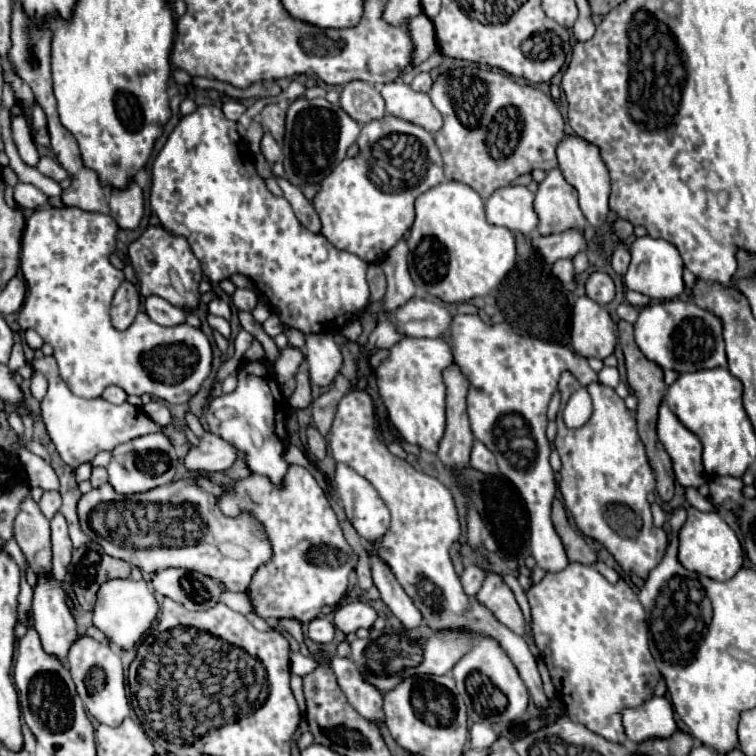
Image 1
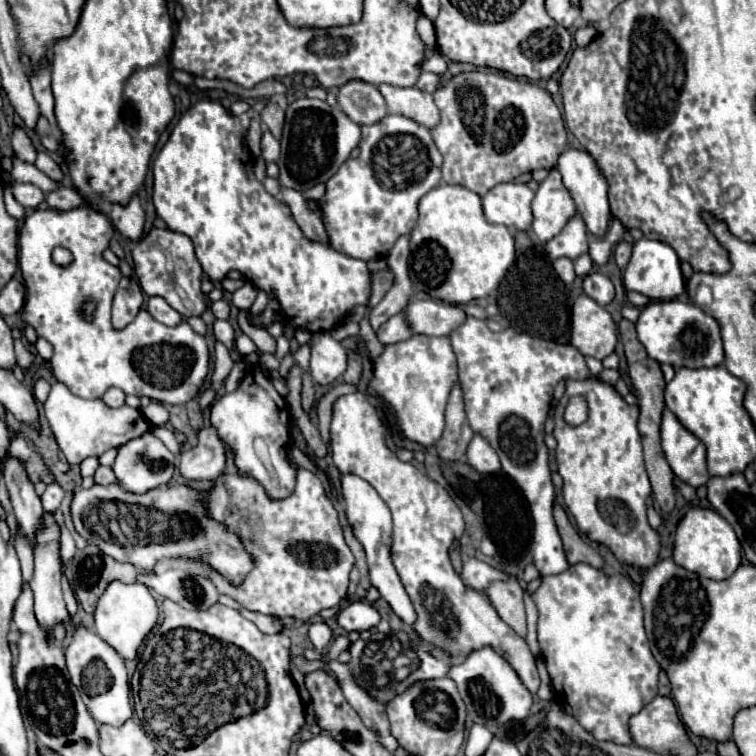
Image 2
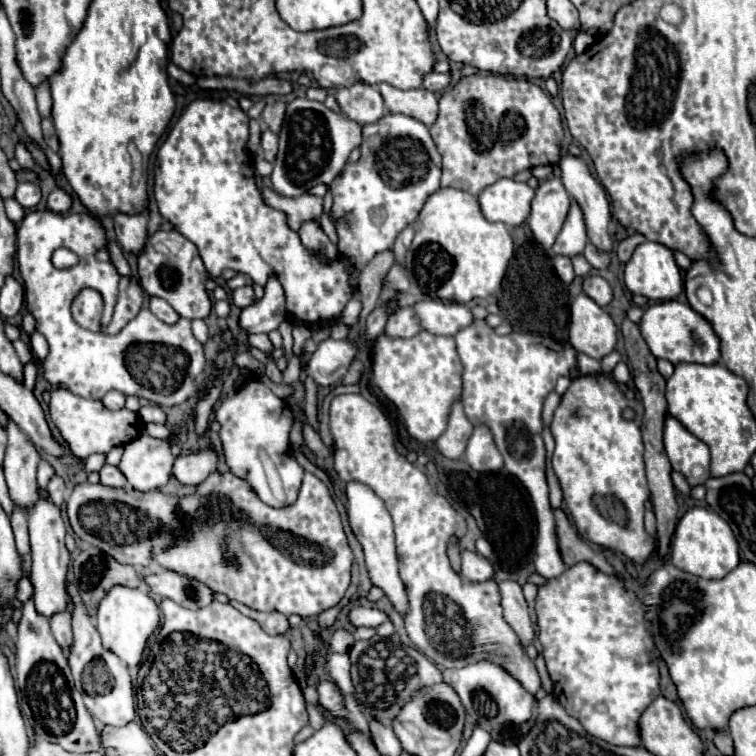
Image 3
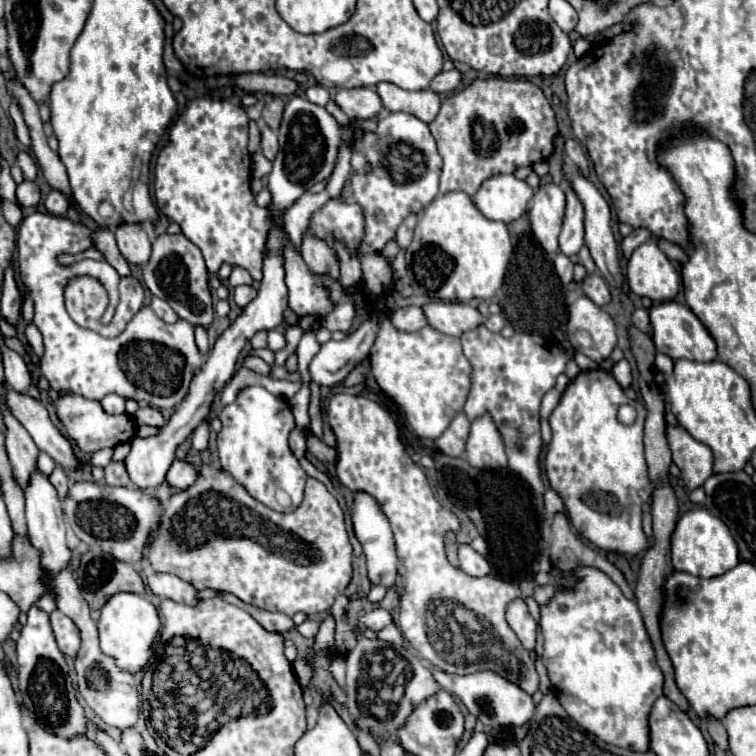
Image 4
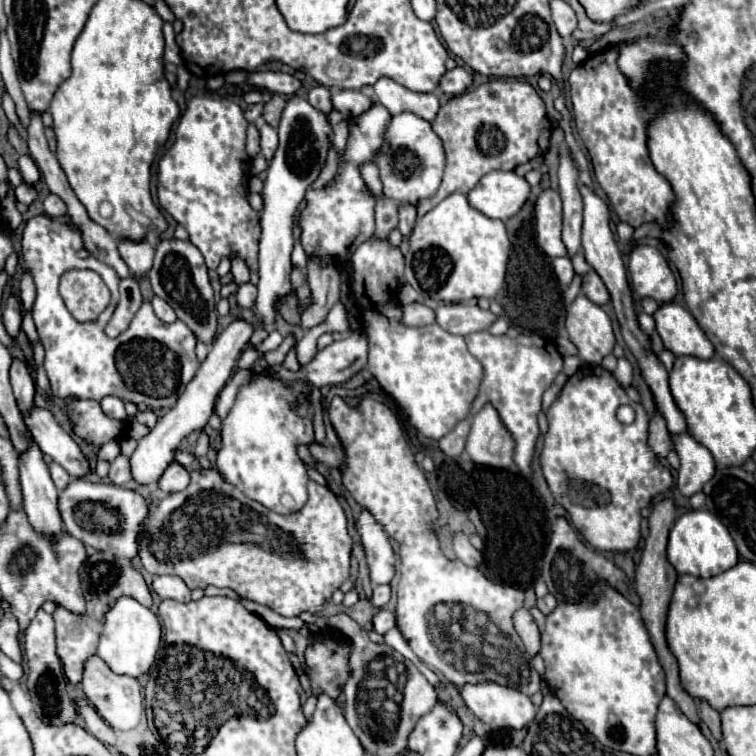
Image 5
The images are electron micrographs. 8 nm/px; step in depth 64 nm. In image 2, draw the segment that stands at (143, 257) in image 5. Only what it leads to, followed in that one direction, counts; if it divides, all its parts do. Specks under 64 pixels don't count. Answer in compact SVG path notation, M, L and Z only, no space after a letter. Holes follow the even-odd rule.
M134 194L128 204L112 204L110 218L122 236L130 240L138 240L144 228L144 210L140 206L138 194Z

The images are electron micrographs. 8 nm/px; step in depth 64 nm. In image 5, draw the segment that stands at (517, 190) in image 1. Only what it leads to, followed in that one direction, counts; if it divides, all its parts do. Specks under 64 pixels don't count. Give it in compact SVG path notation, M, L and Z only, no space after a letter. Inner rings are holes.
M494 170L488 172L472 192L468 192L468 202L488 218L506 222L520 212L528 196L530 186L524 178L514 172Z

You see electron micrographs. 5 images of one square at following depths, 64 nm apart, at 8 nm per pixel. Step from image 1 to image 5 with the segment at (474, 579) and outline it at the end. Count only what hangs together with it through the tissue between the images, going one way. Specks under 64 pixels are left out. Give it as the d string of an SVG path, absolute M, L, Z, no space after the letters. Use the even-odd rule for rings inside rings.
M454 534L454 552L456 552L458 560L462 560L466 566L476 568L482 564L482 554L462 534Z

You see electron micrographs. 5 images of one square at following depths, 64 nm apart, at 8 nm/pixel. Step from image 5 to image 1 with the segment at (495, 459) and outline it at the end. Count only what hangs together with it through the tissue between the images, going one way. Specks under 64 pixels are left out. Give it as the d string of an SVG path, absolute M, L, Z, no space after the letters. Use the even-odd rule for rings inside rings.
M482 442L474 444L472 456L470 456L470 464L472 464L472 468L476 468L476 470L480 470L484 474L496 474L498 472L492 452Z

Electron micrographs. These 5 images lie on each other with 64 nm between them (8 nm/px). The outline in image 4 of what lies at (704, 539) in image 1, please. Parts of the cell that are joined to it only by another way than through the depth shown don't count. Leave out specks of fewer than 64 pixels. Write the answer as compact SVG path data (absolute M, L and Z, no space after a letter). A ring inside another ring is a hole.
M694 508L678 520L676 530L672 534L670 554L672 554L674 570L682 570L682 572L688 572L698 578L720 576L720 574L732 570L740 562L738 560L738 546L732 538L732 532L728 530L728 526L720 518L716 518L706 508Z

